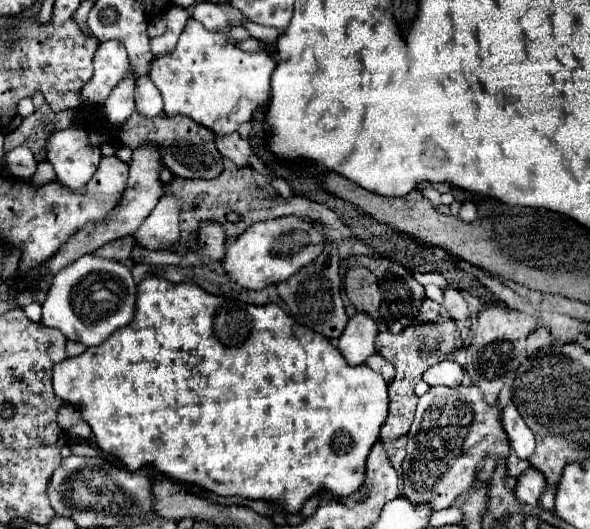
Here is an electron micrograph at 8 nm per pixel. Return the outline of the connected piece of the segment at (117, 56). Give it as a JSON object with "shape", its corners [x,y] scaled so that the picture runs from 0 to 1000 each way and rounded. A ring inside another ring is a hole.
{"shape":[[[198,76],[171,79],[158,110],[158,147],[137,166],[141,193],[161,204],[175,200],[188,170],[195,170],[195,163],[215,144],[219,129],[222,125],[219,125],[215,95],[205,79]]]}

